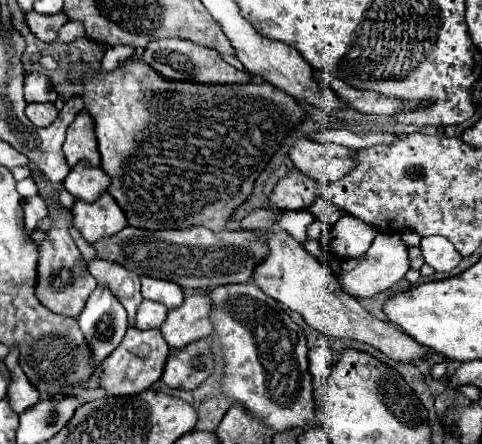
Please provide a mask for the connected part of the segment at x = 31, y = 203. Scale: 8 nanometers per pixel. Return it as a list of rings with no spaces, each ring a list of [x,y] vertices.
[[[40,196],[24,200],[22,208],[24,212],[25,231],[30,235],[32,230],[36,228],[38,220],[42,220],[42,218],[48,216],[48,210],[46,210],[46,204],[44,204],[44,200]]]

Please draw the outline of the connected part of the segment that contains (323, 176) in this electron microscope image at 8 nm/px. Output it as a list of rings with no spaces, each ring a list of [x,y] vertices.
[[[298,138],[288,152],[296,168],[312,176],[320,184],[330,184],[350,172],[354,162],[350,160],[350,150],[338,144],[320,144],[308,138]]]

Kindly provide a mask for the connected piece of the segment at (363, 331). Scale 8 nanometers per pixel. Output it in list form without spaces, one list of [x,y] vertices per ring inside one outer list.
[[[274,228],[268,232],[268,236],[270,236],[270,254],[262,264],[256,266],[254,284],[262,288],[268,296],[284,304],[286,308],[290,308],[292,312],[298,312],[308,326],[316,328],[318,332],[328,337],[354,338],[366,342],[398,362],[414,362],[430,354],[428,348],[422,348],[418,342],[410,340],[410,336],[406,336],[394,324],[374,318],[352,296],[340,292],[329,265],[310,256],[288,232]]]

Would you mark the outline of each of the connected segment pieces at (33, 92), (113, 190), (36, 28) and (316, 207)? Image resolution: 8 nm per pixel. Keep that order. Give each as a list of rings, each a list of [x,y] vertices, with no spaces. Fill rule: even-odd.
[[[32,72],[24,78],[24,96],[26,102],[54,102],[56,90],[52,88],[50,80],[42,72]]]
[[[128,60],[126,64],[114,68],[112,72],[102,72],[100,68],[92,68],[88,62],[76,62],[76,64],[70,64],[66,68],[66,72],[70,76],[82,74],[82,94],[80,96],[84,102],[84,110],[92,116],[92,122],[94,122],[94,134],[98,140],[100,156],[102,156],[100,168],[112,180],[108,192],[114,196],[118,206],[124,210],[128,224],[136,226],[136,228],[144,228],[144,230],[188,228],[192,224],[206,226],[214,232],[226,228],[230,214],[234,212],[236,206],[240,206],[250,196],[254,180],[264,170],[264,166],[268,164],[268,158],[276,152],[282,138],[288,134],[288,128],[294,128],[304,118],[304,112],[298,108],[296,100],[292,96],[288,96],[286,92],[282,92],[280,88],[268,84],[268,82],[262,82],[262,84],[254,84],[254,82],[246,82],[246,84],[198,84],[198,82],[186,82],[186,80],[176,82],[176,80],[166,80],[162,74],[154,72],[154,68],[150,68],[142,60]]]
[[[30,10],[26,14],[26,24],[30,28],[30,32],[40,40],[40,42],[52,42],[56,38],[56,32],[58,28],[66,22],[66,16],[60,12],[60,14],[54,14],[54,16],[44,16],[44,14],[38,14],[34,10]]]
[[[320,196],[310,208],[308,208],[318,220],[322,220],[324,224],[326,224],[326,228],[332,228],[340,218],[342,218],[342,210],[340,208],[336,208],[334,204],[330,204],[324,196]]]

